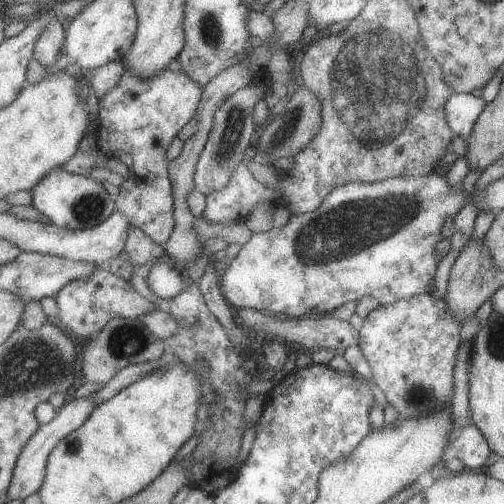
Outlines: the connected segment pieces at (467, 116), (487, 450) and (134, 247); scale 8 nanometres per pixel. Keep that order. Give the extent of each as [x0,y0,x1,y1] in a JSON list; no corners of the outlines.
[[447,92,487,140],[449,422,492,468],[126,226,167,266]]

